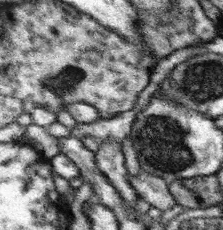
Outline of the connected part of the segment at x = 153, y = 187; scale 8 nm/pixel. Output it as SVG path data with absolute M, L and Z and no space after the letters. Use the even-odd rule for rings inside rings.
M141 170L141 174L137 177L129 176L130 183L134 189L138 191L140 198L150 202L152 206L164 210L172 210L174 206L178 206L176 197L169 189L169 182L164 178L150 175Z

